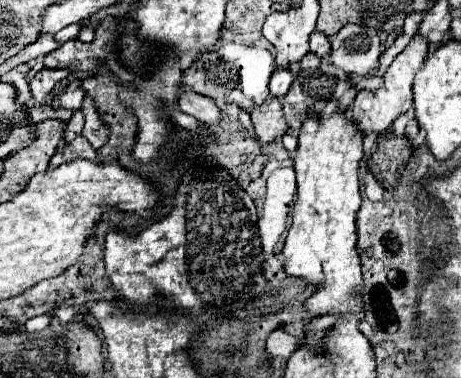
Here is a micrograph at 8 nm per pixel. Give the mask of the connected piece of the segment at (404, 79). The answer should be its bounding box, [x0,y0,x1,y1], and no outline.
[349,37,429,137]

